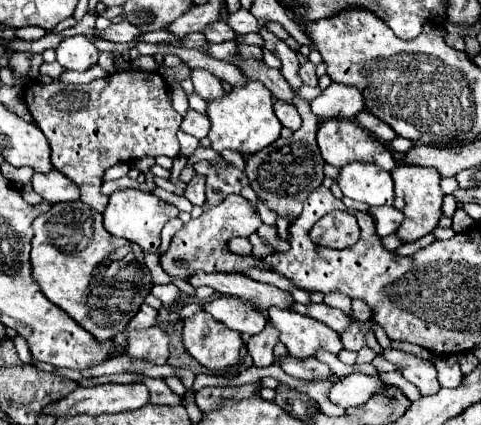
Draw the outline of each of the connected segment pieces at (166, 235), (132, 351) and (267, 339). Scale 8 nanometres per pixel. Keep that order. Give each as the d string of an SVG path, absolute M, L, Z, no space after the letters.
M178 217L171 219L165 224L161 231L160 254L165 253L169 249L173 236L182 228L182 226L183 222Z
M159 326L133 330L127 336L125 354L131 358L143 358L155 364L165 364L169 358L169 334Z
M271 324L265 326L265 330L261 334L255 334L253 338L249 338L247 350L253 356L255 366L271 366L275 362L273 346L277 340L279 340L279 334Z

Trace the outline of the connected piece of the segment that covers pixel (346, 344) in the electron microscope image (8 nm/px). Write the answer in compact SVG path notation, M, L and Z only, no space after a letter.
M353 318L349 328L345 328L345 332L341 334L341 340L343 340L343 348L347 348L349 351L357 352L361 346L369 346L373 348L377 354L381 354L381 346L379 342L375 340L375 334L369 326L361 326L361 320Z

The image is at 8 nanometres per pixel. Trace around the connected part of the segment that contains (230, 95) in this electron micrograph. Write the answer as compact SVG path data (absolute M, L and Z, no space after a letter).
M247 80L245 86L233 86L231 92L225 92L217 100L207 100L205 112L211 118L211 132L207 138L211 140L211 148L217 152L233 148L247 156L255 154L257 150L275 142L283 128L273 112L271 92L261 82L255 80Z

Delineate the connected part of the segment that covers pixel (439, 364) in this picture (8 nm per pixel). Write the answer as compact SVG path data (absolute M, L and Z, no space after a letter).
M443 354L443 356L439 356L437 360L435 360L435 368L437 368L437 372L439 372L439 382L441 382L441 386L445 386L445 388L457 388L459 384L461 384L461 380L463 380L463 372L461 372L461 368L459 368L459 362L457 362L457 356L447 356L447 354Z

